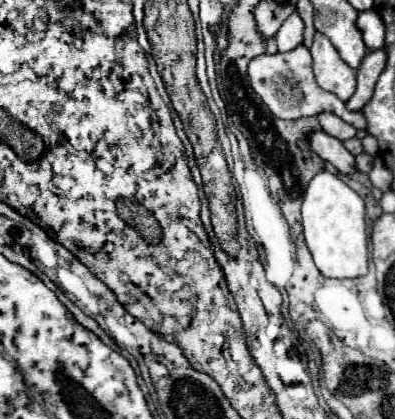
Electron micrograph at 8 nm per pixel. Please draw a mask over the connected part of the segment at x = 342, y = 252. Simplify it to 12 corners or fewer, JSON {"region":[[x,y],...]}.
{"region":[[321,170],[303,232],[327,278],[367,274],[365,200]]}

